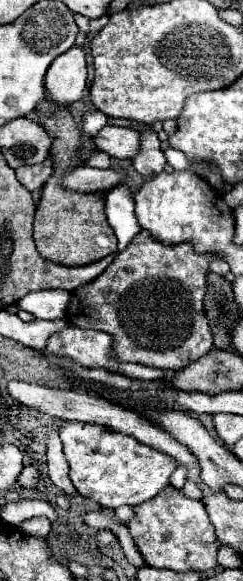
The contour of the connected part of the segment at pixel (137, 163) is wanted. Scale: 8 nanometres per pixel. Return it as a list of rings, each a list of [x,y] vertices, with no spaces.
[[[142,130],[140,134],[142,134],[142,148],[132,160],[134,168],[142,176],[156,176],[166,166],[166,158],[160,148],[160,140],[154,130]]]

